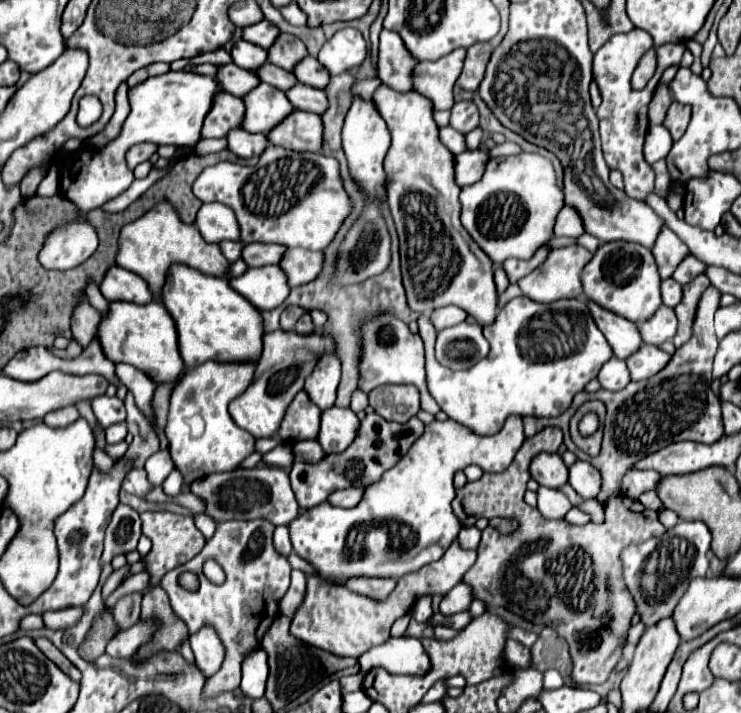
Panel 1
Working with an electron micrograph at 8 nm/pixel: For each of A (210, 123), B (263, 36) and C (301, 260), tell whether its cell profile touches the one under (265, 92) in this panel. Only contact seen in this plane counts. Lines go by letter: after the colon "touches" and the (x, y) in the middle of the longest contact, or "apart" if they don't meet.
A: touches (244, 112)
B: apart
C: apart

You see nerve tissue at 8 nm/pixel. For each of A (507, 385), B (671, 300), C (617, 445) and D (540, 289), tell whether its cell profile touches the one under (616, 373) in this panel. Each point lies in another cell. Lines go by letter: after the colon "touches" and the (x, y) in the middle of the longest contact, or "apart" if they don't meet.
A: touches (602, 365)
B: apart
C: touches (614, 390)
D: apart

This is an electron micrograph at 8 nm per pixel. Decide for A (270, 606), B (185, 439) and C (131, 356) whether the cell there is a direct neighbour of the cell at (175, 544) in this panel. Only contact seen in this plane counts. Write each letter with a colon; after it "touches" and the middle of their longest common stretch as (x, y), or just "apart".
A: touches (182, 563)
B: apart
C: apart

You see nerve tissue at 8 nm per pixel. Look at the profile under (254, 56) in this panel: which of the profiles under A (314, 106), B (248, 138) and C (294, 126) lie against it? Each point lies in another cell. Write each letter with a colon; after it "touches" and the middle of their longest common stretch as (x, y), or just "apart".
A: apart
B: apart
C: apart

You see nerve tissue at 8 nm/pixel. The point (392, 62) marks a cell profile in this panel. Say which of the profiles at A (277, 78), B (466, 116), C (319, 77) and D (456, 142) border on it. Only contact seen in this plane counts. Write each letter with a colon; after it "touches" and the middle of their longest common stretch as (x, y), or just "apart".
A: apart
B: apart
C: apart
D: apart

